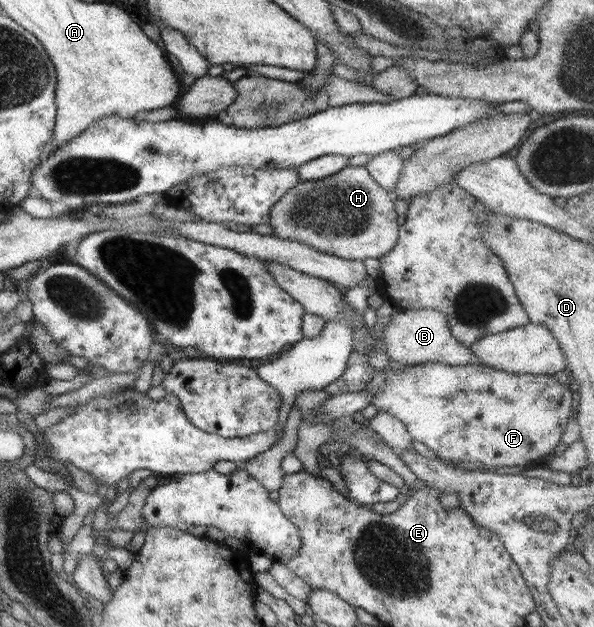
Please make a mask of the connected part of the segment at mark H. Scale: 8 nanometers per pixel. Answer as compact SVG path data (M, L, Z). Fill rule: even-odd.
M364 164L345 167L336 175L326 176L326 179L300 180L296 187L286 191L282 199L278 199L278 203L270 209L269 224L272 235L282 240L306 244L322 254L330 254L346 260L364 261L368 258L379 260L395 247L400 235L398 217L393 196L372 179L367 164Z

